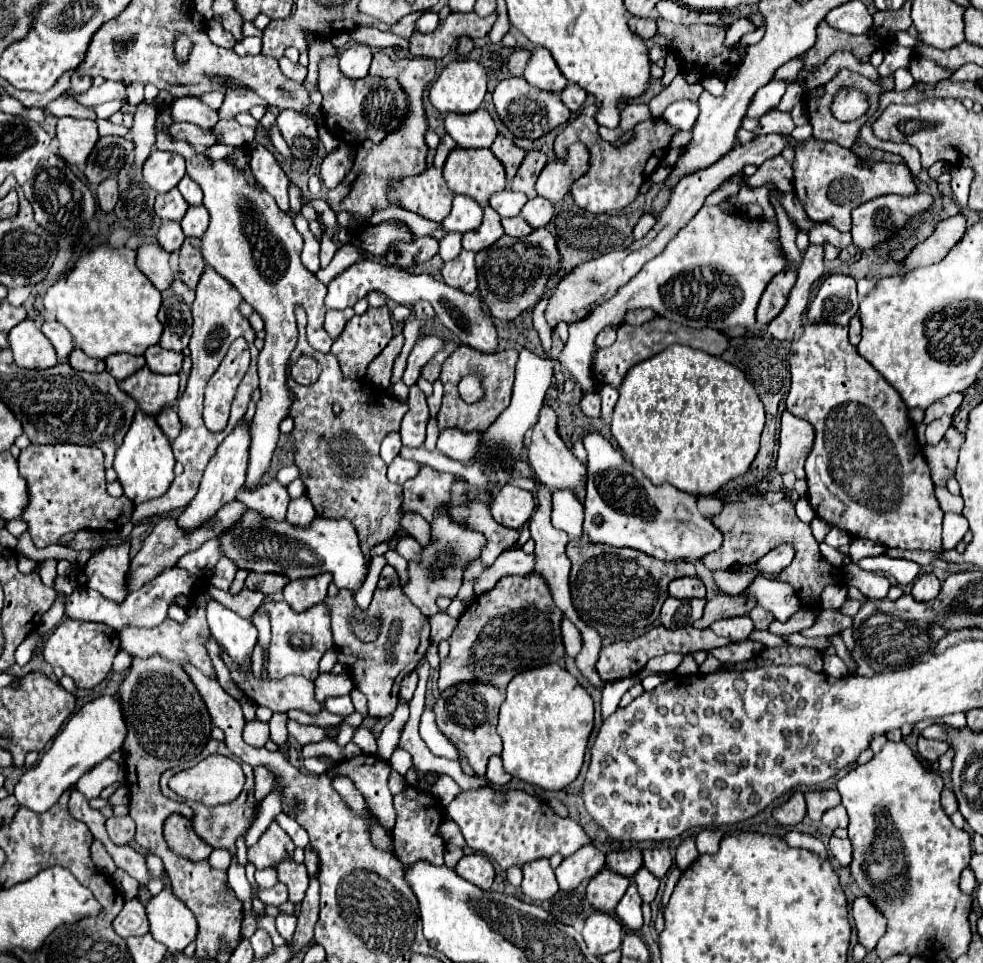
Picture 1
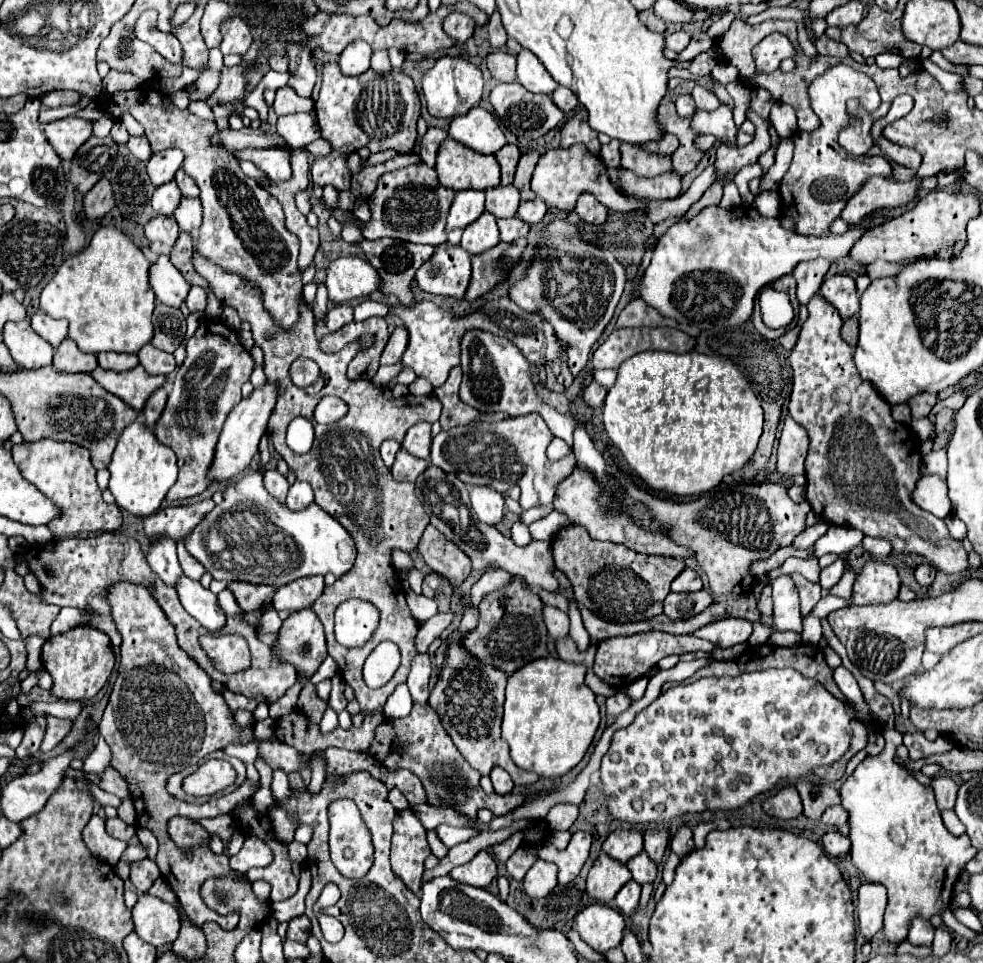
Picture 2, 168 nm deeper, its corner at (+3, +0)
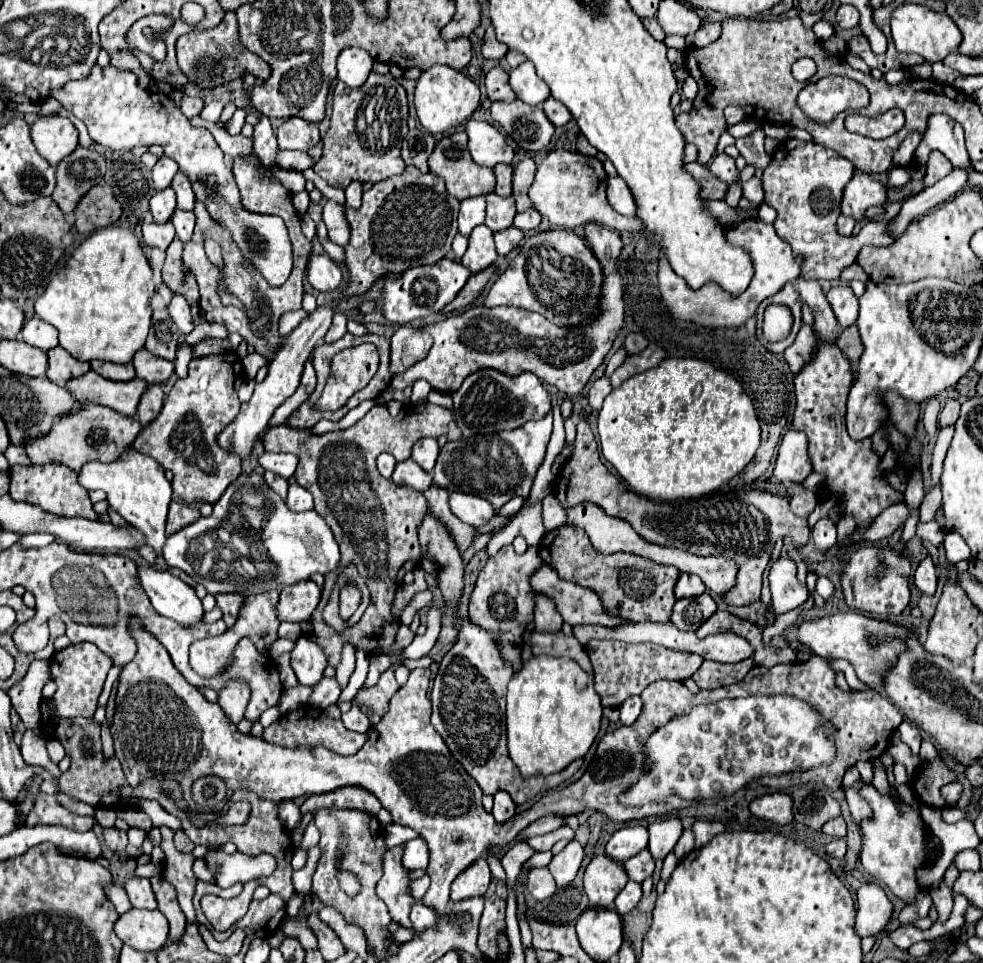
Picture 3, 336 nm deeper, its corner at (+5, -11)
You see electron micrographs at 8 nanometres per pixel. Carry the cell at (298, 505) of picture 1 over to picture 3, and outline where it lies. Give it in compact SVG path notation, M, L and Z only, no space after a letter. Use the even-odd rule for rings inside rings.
M291 485L289 487L289 495L287 495L287 507L291 509L291 511L309 511L309 509L313 509L313 497L311 497L311 493L307 491L307 489L303 489L301 485Z

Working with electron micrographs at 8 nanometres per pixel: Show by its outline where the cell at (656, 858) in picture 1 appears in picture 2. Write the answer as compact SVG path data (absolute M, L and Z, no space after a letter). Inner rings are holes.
M647 830L645 832L645 852L653 862L661 862L665 848L669 844L669 830Z

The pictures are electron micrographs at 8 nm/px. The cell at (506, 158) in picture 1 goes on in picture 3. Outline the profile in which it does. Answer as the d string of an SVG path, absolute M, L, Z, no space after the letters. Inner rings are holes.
M499 163L495 167L495 175L497 175L497 187L495 193L501 197L511 197L511 185L513 185L513 165L505 165Z

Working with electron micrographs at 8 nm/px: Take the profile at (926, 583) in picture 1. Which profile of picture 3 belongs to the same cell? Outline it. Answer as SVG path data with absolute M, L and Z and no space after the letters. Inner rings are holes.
M927 557L927 559L923 559L919 563L919 567L915 569L913 581L915 581L917 589L923 595L935 595L935 589L937 589L937 573L935 573L935 567L933 567L931 557Z

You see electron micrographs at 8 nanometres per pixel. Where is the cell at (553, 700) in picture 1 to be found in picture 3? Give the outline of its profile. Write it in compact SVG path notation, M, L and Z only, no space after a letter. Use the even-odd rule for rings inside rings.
M539 655L525 661L521 671L517 671L509 681L507 689L507 749L511 761L519 767L523 777L547 777L563 771L571 761L587 755L599 733L601 709L601 699L593 689L593 677L587 675L575 661L549 655Z

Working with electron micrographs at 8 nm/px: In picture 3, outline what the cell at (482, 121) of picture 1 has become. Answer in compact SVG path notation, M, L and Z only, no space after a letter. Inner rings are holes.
M469 119L465 123L465 133L469 137L467 147L475 163L487 167L495 167L497 163L511 163L513 149L493 125Z

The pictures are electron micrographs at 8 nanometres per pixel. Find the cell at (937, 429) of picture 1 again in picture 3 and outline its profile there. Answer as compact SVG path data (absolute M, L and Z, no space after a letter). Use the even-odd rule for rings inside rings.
M949 399L949 401L945 403L945 407L941 409L941 413L939 413L939 425L941 425L941 427L955 425L957 419L959 419L959 401Z

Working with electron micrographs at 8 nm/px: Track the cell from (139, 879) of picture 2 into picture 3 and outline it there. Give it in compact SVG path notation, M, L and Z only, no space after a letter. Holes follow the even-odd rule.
M131 877L125 883L125 891L127 891L133 907L139 907L139 909L155 909L157 901L155 901L155 895L151 891L149 879L145 879L145 877Z

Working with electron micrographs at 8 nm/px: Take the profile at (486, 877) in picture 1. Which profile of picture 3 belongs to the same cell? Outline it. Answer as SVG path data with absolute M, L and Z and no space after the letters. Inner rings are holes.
M485 857L477 859L471 867L467 867L463 873L457 875L457 879L451 883L451 901L463 901L471 897L485 895L487 887L491 883L491 873Z

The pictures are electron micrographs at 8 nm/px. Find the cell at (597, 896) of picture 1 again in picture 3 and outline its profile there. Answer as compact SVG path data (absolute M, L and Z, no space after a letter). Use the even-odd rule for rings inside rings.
M597 855L585 869L585 893L593 907L609 909L619 895L619 891L627 885L627 873L621 863L607 859L607 855Z

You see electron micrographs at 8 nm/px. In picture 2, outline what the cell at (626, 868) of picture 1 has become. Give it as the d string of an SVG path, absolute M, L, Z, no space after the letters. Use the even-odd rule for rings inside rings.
M615 828L603 842L603 850L619 860L627 862L643 850L643 830L641 828Z

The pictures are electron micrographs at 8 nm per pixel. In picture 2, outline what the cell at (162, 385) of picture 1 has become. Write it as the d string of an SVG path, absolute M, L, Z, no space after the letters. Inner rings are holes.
M97 366L91 372L91 376L107 392L111 392L117 398L125 400L125 404L129 404L137 412L143 410L143 404L147 402L147 398L157 388L161 388L163 382L165 382L165 376L151 376L141 366L137 366L129 372L113 372L113 370L103 370L103 368Z

